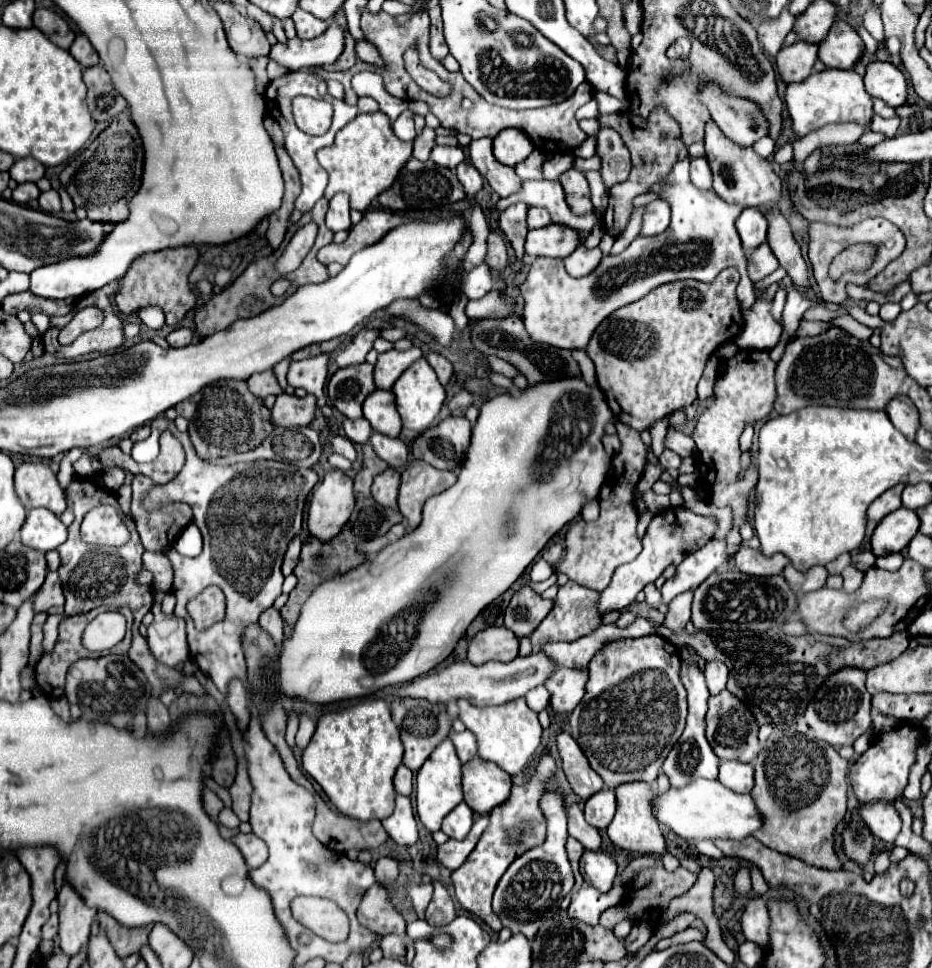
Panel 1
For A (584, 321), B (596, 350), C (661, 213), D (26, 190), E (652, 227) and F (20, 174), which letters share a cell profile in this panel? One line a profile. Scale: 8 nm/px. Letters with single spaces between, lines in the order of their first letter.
A
B
C E
D
F

